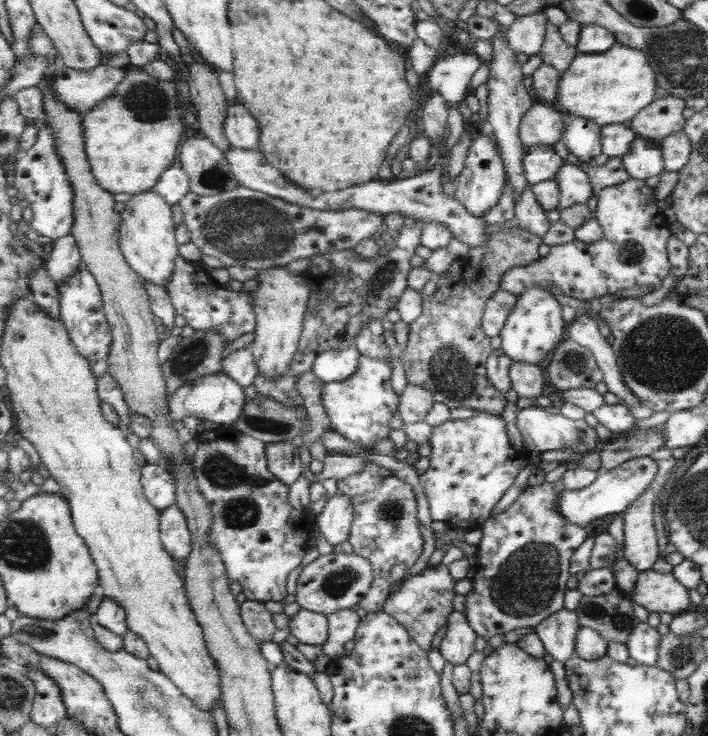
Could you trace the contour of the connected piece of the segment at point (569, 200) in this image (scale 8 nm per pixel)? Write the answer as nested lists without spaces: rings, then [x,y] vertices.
[[[565,164],[557,173],[555,182],[560,188],[560,202],[557,207],[559,211],[574,204],[587,204],[596,195],[588,174],[578,166]]]

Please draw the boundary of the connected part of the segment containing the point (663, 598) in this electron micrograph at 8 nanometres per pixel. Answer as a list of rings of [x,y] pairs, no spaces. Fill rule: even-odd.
[[[654,569],[638,574],[636,586],[627,598],[649,612],[669,612],[673,615],[688,611],[688,606],[692,604],[689,588],[680,584],[672,573],[660,573]]]

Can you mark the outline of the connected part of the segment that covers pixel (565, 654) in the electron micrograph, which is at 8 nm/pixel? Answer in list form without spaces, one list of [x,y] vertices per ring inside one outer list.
[[[562,608],[540,621],[534,627],[534,633],[543,643],[545,652],[552,656],[554,661],[566,663],[575,655],[580,626],[576,611]]]

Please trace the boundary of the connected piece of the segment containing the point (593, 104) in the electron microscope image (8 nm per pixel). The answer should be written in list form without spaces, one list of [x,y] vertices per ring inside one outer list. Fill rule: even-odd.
[[[614,43],[612,48],[601,53],[577,52],[570,66],[564,70],[558,85],[556,104],[551,106],[562,108],[564,112],[572,112],[580,119],[590,119],[599,129],[606,124],[623,124],[634,118],[642,108],[646,108],[656,98],[657,88],[655,72],[640,50],[623,44]]]

